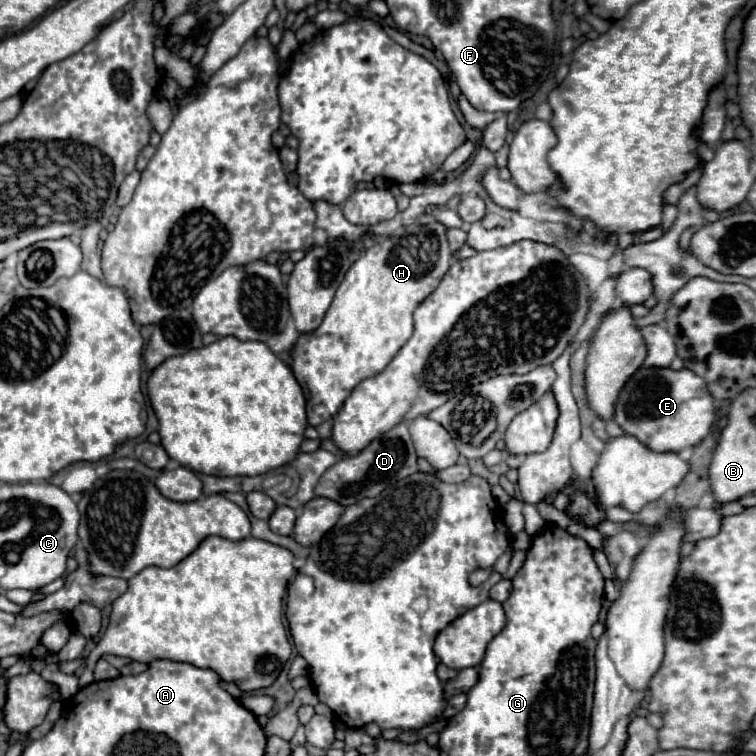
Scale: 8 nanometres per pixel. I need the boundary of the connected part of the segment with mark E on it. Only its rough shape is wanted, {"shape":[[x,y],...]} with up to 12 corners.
{"shape":[[639,368],[615,422],[655,452],[709,434],[713,396],[687,368]]}

